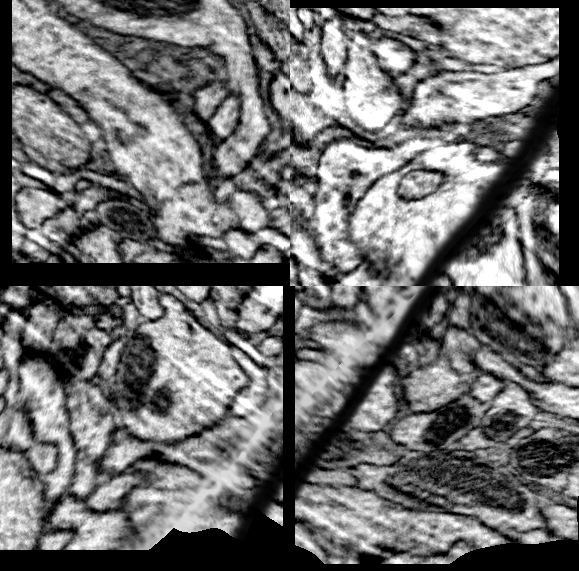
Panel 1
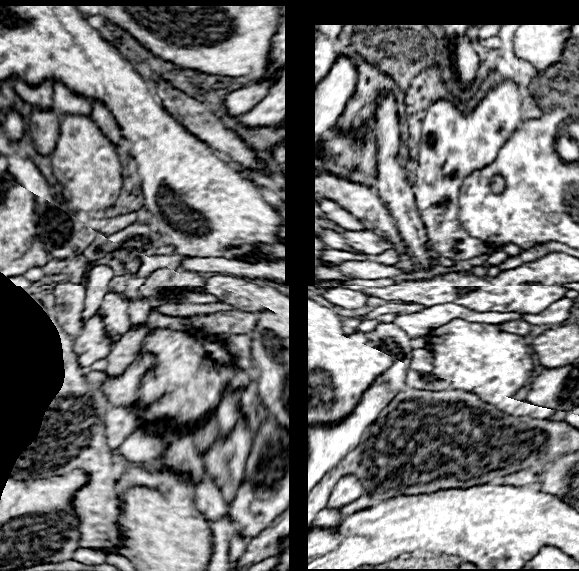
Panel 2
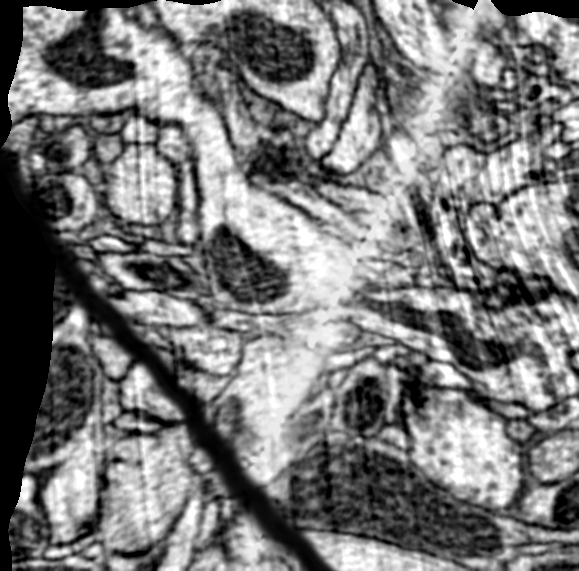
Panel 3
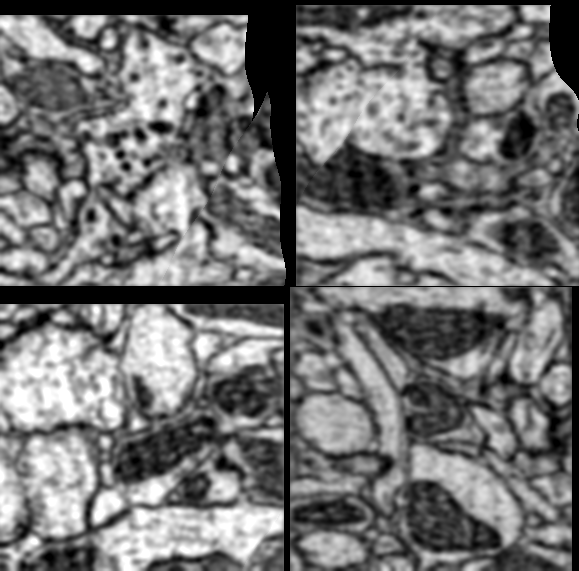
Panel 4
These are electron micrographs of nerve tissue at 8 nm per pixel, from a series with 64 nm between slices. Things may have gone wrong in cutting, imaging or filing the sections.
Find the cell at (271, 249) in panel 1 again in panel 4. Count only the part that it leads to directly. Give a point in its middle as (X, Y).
(556, 535)

